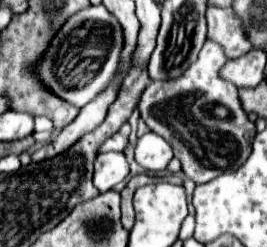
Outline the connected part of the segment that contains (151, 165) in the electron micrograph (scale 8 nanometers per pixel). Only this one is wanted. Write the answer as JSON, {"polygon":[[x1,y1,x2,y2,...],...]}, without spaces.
{"polygon":[[146,133,136,143,136,161,148,171,164,171,172,159,172,147,156,133]]}

